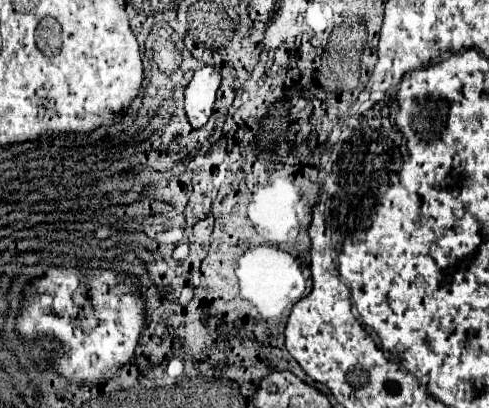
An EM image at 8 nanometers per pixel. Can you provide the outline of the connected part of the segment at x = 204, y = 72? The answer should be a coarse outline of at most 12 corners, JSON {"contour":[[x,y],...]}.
{"contour":[[205,65],[183,91],[193,129],[207,123],[221,75]]}

